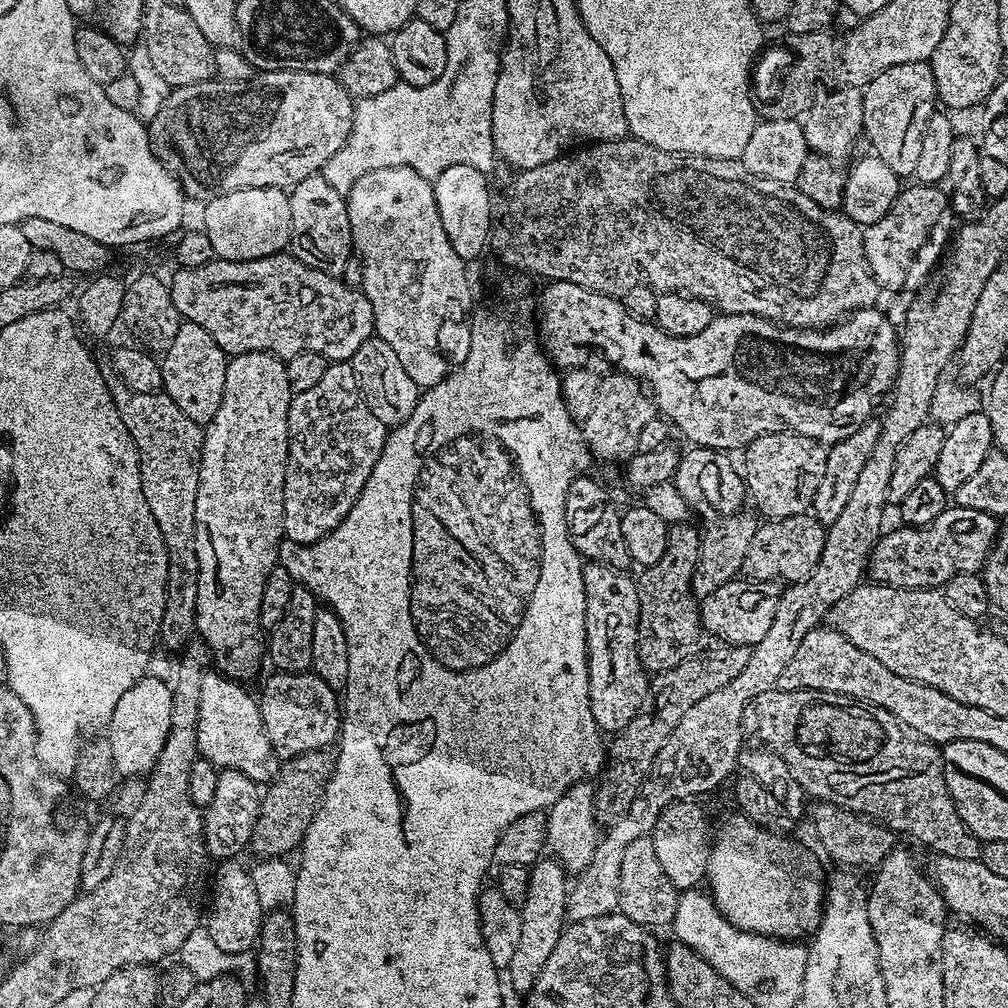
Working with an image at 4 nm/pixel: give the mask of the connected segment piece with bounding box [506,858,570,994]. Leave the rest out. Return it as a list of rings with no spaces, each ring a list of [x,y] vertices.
[[[541,858],[531,865],[528,874],[528,889],[526,902],[518,907],[522,918],[520,941],[506,970],[506,984],[520,994],[527,994],[538,982],[538,974],[542,974],[542,966],[554,954],[554,946],[558,946],[558,938],[566,927],[566,898],[570,876],[564,867],[554,858]]]

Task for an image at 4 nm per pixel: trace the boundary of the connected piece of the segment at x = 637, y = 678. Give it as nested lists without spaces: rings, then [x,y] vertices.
[[[584,564],[590,714],[594,714],[594,722],[604,734],[620,732],[636,717],[650,683],[650,673],[638,658],[636,645],[636,628],[640,624],[638,584],[628,574],[605,564]]]

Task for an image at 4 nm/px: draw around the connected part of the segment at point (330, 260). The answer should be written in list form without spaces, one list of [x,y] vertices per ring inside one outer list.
[[[323,174],[302,178],[288,192],[290,202],[290,226],[292,238],[290,252],[306,266],[341,277],[346,260],[354,254],[350,214],[345,193],[334,190]]]

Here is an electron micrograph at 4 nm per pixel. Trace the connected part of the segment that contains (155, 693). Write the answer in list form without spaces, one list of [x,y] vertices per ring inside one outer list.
[[[145,674],[122,698],[118,698],[118,706],[114,706],[114,714],[106,729],[106,739],[110,746],[110,754],[114,754],[116,771],[121,777],[140,776],[152,771],[158,754],[166,742],[166,734],[170,734],[170,698],[172,689],[169,681],[159,680],[153,674]]]

